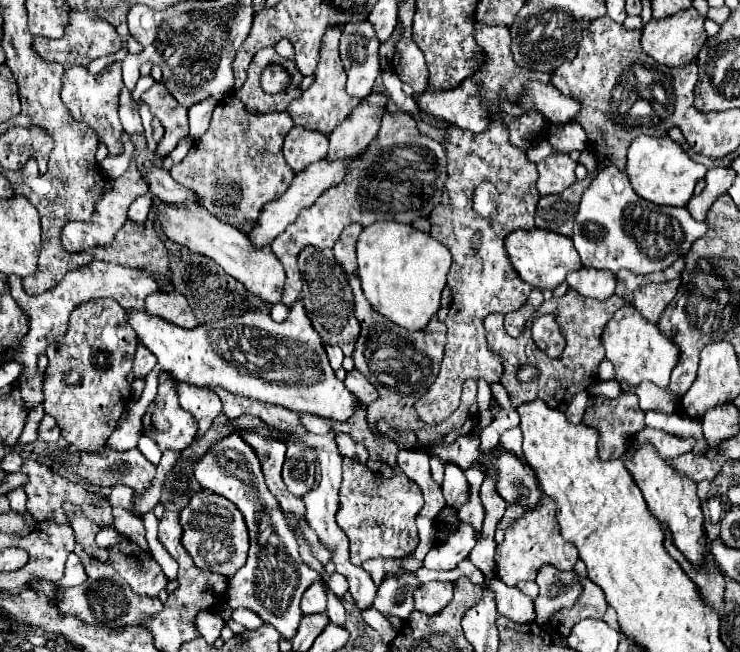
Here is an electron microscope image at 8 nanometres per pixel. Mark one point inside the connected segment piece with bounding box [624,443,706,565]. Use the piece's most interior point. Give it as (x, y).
(673, 500)

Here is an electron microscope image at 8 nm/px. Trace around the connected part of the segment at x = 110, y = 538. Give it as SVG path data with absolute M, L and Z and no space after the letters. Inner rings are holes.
M104 527L104 529L98 533L98 539L96 539L96 543L98 543L100 547L112 545L112 543L116 543L116 539L120 539L118 535L120 535L120 533L118 533L116 529L112 529L112 527Z

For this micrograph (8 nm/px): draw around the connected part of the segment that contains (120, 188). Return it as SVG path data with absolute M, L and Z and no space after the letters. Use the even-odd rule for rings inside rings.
M134 135L132 141L136 143L136 151L134 151L134 157L130 161L130 167L124 175L120 175L118 179L106 179L102 188L102 198L96 203L94 207L94 215L90 221L82 221L82 223L68 223L64 229L62 229L62 247L70 253L80 253L80 251L86 251L90 247L100 247L100 245L108 245L114 241L114 235L116 231L126 223L126 211L130 207L130 203L140 197L140 195L146 195L148 193L148 187L146 187L146 181L142 179L142 171L136 167L136 157L146 149L146 137L144 135Z

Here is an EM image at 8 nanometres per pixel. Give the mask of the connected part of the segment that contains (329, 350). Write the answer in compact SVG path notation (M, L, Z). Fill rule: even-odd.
M324 343L324 347L326 347L326 355L328 355L328 361L330 361L332 369L338 369L342 365L342 359L344 359L342 349L338 345L328 345L328 343Z

